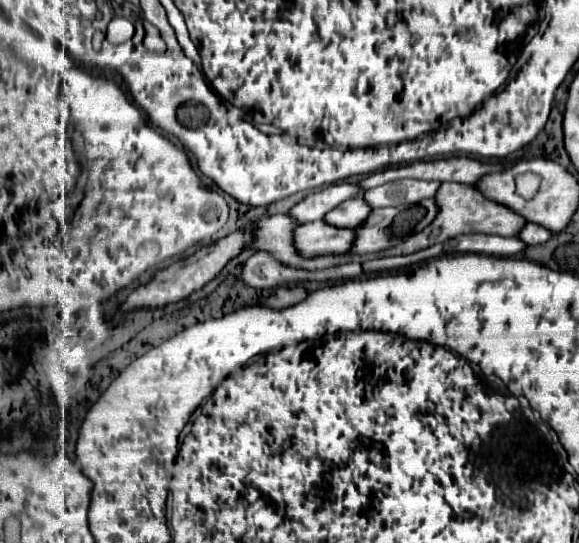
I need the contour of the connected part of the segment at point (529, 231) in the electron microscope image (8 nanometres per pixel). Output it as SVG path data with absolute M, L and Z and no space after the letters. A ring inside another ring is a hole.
M526 224L518 236L522 242L526 242L528 246L534 246L534 244L544 244L552 238L552 232L548 232L544 226L540 224Z

